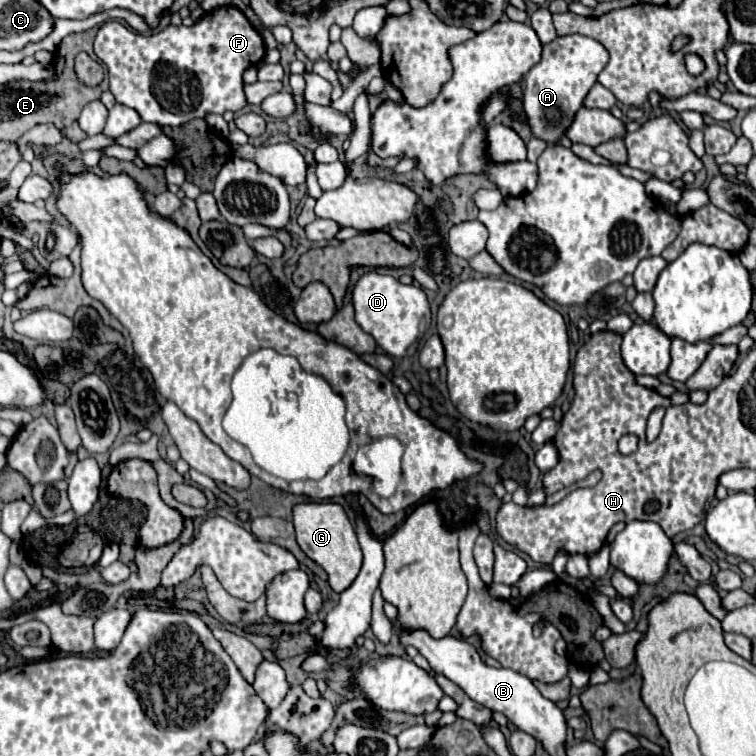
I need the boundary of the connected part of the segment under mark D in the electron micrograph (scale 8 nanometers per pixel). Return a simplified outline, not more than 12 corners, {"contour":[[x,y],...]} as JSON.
{"contour":[[367,272],[355,322],[397,358],[429,316],[421,286]]}

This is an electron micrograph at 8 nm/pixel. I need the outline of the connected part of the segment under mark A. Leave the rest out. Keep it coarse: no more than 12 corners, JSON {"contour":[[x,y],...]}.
{"contour":[[557,36],[523,78],[533,136],[563,136],[609,54]]}

